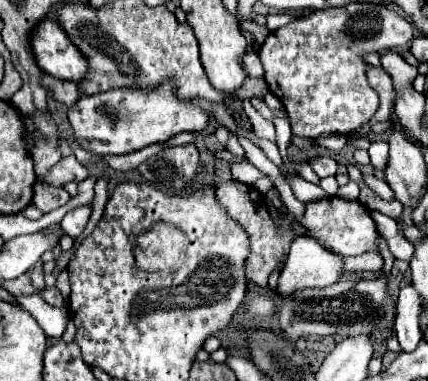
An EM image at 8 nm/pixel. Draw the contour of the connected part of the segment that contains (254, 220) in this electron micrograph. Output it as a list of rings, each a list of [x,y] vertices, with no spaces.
[[[223,182],[217,186],[217,198],[227,208],[229,216],[235,218],[249,234],[251,238],[251,256],[247,260],[247,278],[259,286],[267,286],[267,278],[275,266],[279,266],[285,260],[285,254],[289,252],[289,244],[295,238],[295,234],[289,230],[289,224],[295,222],[293,216],[281,218],[281,228],[275,228],[273,218],[269,216],[267,204],[263,200],[263,194],[257,192],[253,186],[241,184],[241,182]]]

